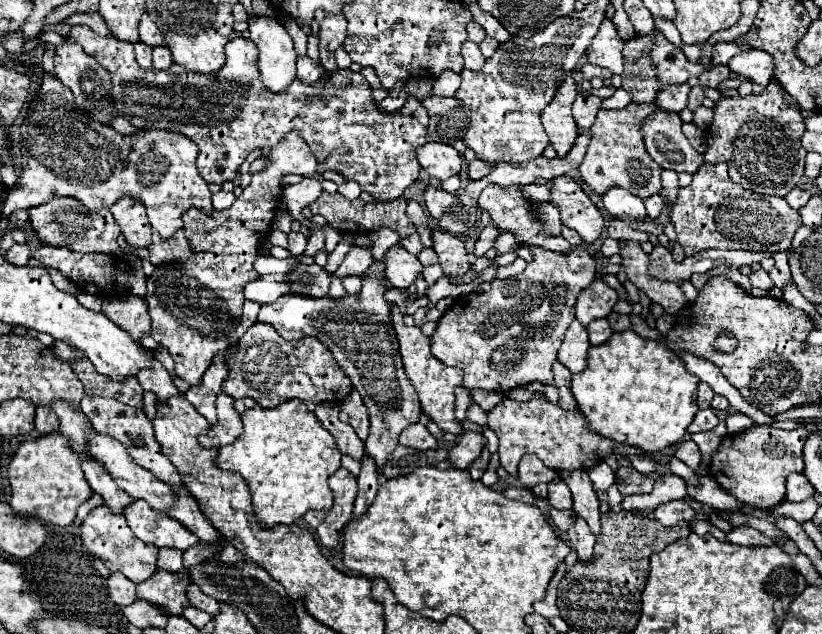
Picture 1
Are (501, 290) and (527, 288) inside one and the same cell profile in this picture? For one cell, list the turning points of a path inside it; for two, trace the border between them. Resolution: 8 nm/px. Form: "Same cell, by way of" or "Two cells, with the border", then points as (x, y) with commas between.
Same cell, by way of (514, 288)

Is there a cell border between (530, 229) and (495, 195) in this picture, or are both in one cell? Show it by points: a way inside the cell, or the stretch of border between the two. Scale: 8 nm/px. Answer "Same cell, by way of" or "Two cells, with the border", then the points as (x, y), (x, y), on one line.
Same cell, by way of (502, 218)

